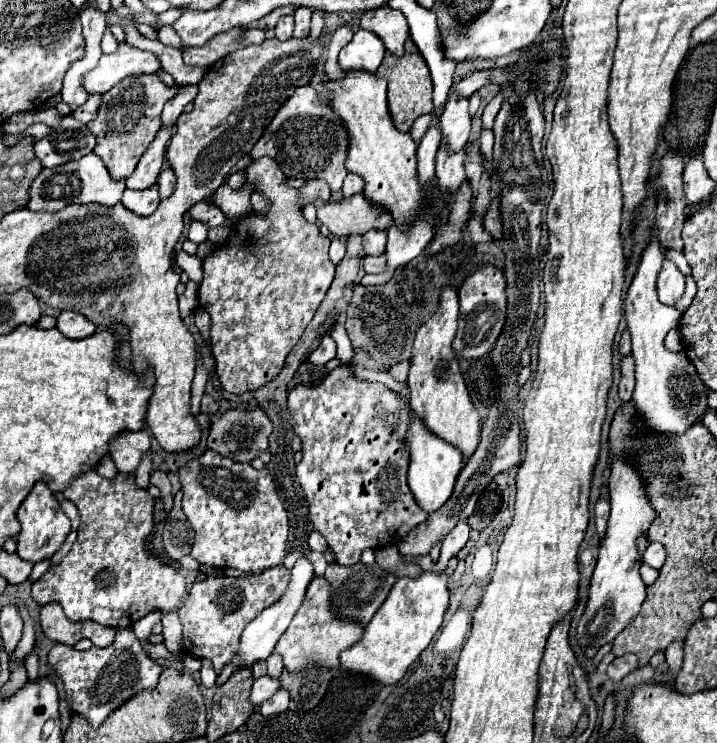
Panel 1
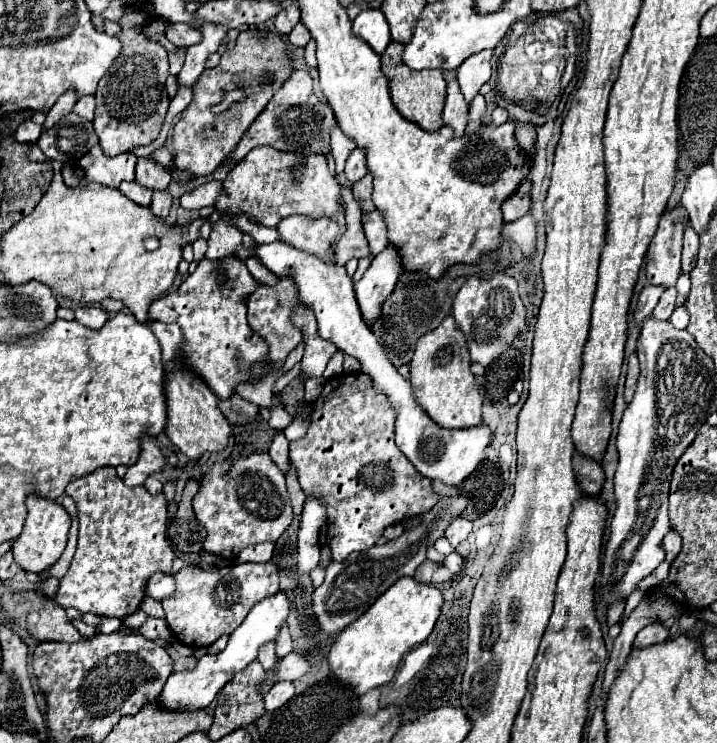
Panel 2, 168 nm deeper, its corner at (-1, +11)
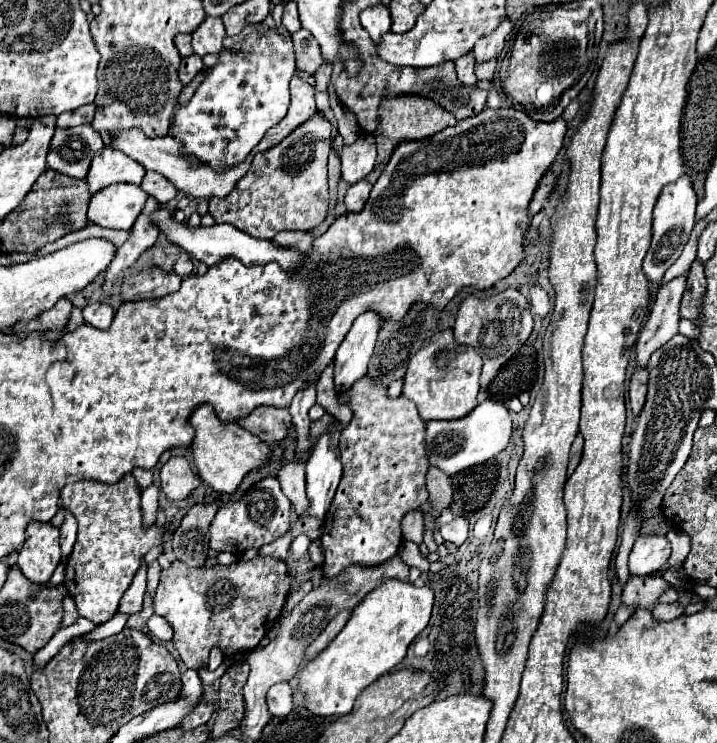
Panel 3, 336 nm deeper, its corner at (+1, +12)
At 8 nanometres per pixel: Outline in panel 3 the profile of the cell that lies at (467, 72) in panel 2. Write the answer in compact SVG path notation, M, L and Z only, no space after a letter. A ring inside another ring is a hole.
M504 18L504 20L500 20L500 26L496 30L492 30L490 34L484 34L474 46L476 62L484 62L484 60L490 60L490 58L498 56L502 52L504 44L506 44L506 38L512 32L512 28L514 28L514 24L508 18Z

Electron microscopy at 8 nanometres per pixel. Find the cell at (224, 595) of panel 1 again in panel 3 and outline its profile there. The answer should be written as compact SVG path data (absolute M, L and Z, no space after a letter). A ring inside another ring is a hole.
M258 556L248 562L238 560L230 566L216 564L212 568L188 568L176 560L160 574L154 612L172 626L172 644L180 660L188 668L200 670L208 666L208 654L214 646L218 646L224 656L236 656L256 648L280 618L288 590L284 560L270 556ZM268 620L270 628L264 628Z

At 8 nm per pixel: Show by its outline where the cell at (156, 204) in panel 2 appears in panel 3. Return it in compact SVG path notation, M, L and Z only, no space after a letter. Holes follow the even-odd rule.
M148 198L148 200L146 200L146 208L142 210L142 214L138 216L138 220L136 220L134 226L130 228L128 240L120 246L118 256L114 258L114 264L110 264L110 268L108 268L106 274L104 274L104 276L106 276L104 292L113 294L116 278L118 278L124 270L132 268L132 264L136 262L136 258L156 242L160 230L150 222L150 212L154 212L156 204L158 204L158 202L156 202L154 198Z

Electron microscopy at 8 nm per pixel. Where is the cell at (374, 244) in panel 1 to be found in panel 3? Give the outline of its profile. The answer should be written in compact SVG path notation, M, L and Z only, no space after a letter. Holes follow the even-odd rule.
M366 180L352 184L346 192L346 198L344 198L346 208L352 210L352 212L360 212L369 198L370 190L372 190L372 184L366 182Z

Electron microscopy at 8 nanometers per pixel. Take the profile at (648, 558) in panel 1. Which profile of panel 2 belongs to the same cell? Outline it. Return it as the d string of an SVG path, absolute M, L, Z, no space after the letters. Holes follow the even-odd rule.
M670 531L670 533L662 539L662 547L664 547L664 551L666 551L666 561L668 561L668 563L672 563L672 561L676 559L676 555L680 553L680 545L682 545L682 541L680 541L680 535L678 535L676 531Z

